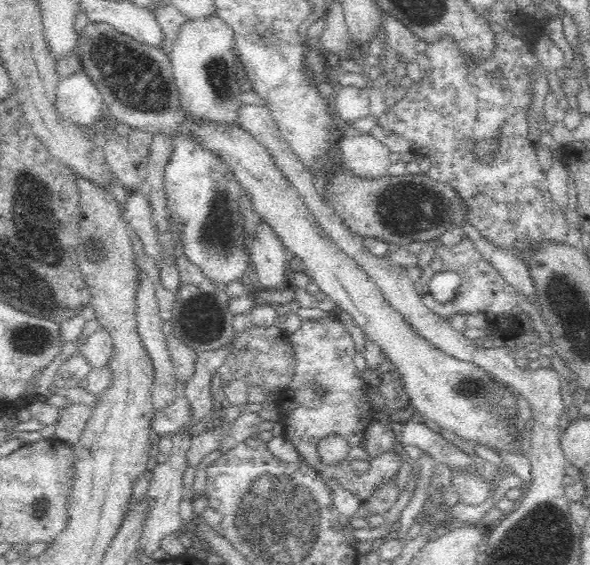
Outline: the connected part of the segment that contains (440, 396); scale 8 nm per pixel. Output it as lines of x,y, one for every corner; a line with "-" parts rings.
89,22
78,34
76,53
80,59
81,68
89,76
93,85
97,87
101,95
105,116
111,120
122,122
131,130
145,132
153,138
159,134
165,136
170,142
173,140
194,140
204,150
211,152
221,159
227,168
233,173
241,186
243,193
249,195
253,210
265,224
269,225
273,232
280,238
283,246
290,249
295,256
304,262
304,272
311,277
312,281
319,286
319,290
326,294
327,299
333,301
336,306
348,312
357,326
363,330
381,350
387,354
389,360
400,375
404,388
402,392
413,403
417,413
437,424
440,430
449,430
459,440
471,444
481,444
491,451
499,454
515,454
526,456
527,450
521,449
522,437
517,436
516,427
517,398
508,385
497,381
484,368
472,363
465,362
440,351
427,339
419,337
411,329
411,325
398,313
384,297
382,291
370,279
364,268
360,267
349,255
337,248
337,245
327,236
327,233
317,224
315,217
309,212
302,196
296,188
285,178
285,175
277,168
269,150
263,144
237,125
225,124
206,118
193,118
180,103
179,89
175,85
170,58
162,50
148,45
140,45
129,36
122,35
106,23

